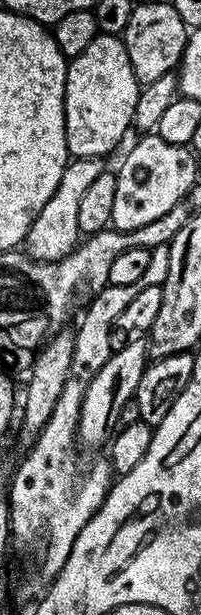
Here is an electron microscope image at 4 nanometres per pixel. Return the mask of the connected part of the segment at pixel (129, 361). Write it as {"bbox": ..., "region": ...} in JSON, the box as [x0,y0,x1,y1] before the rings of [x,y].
{"bbox":[76,336,150,447],"region":[[[140,336],[133,338],[136,339],[126,343],[121,350],[120,347],[113,349],[110,360],[106,360],[106,364],[102,364],[102,368],[98,368],[94,380],[90,380],[90,384],[82,396],[80,423],[76,429],[76,437],[81,447],[100,445],[103,447],[109,441],[110,431],[117,421],[122,404],[133,401],[138,388],[138,380],[142,380],[142,372],[150,361],[147,341]]]}

